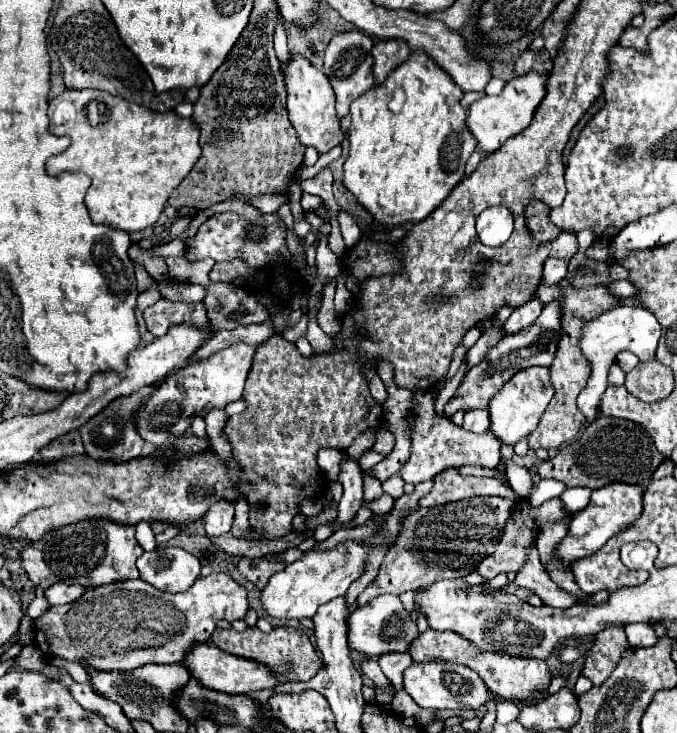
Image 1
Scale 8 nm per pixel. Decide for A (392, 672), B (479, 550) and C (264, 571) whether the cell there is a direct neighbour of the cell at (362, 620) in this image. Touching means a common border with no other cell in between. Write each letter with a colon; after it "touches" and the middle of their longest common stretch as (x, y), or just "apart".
A: touches (392, 651)
B: touches (376, 596)
C: apart

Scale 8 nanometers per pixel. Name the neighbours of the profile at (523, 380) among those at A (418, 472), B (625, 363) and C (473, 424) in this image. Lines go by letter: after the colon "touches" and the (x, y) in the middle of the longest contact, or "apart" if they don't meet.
A: touches (496, 436)
B: apart
C: touches (489, 419)

